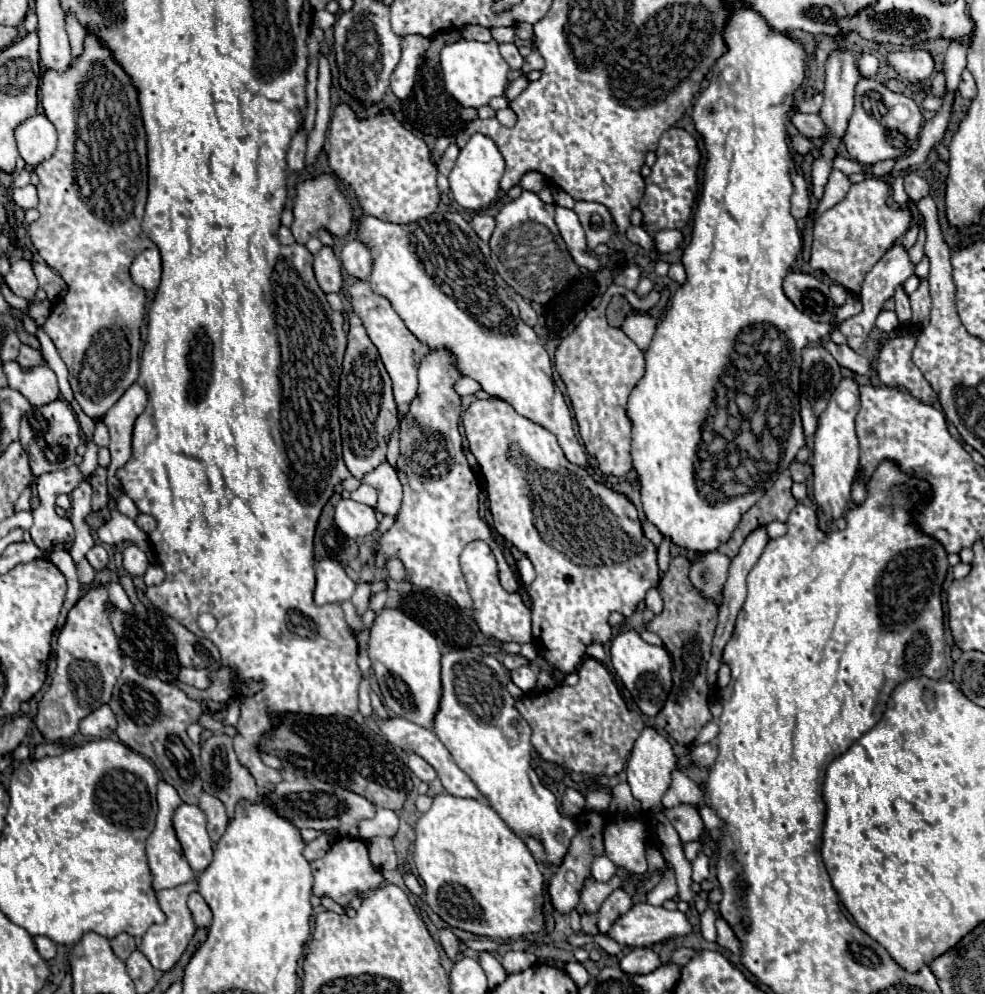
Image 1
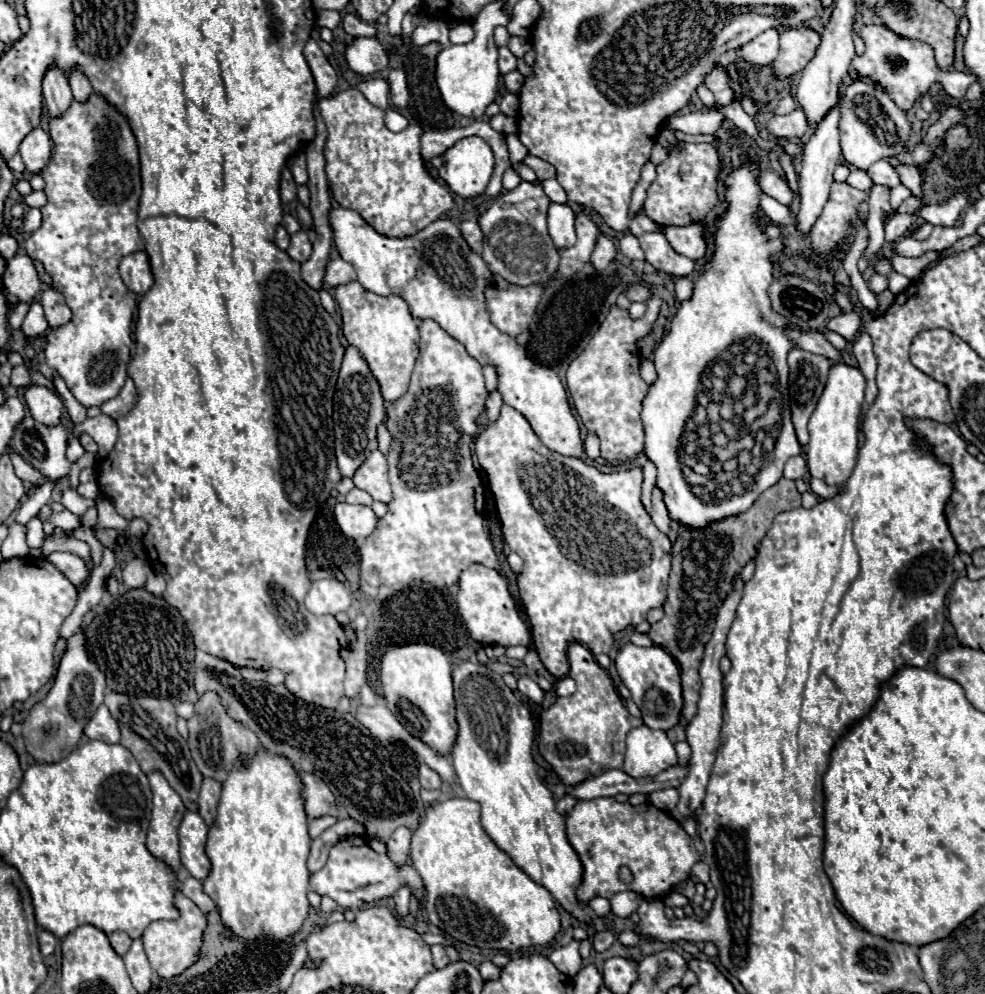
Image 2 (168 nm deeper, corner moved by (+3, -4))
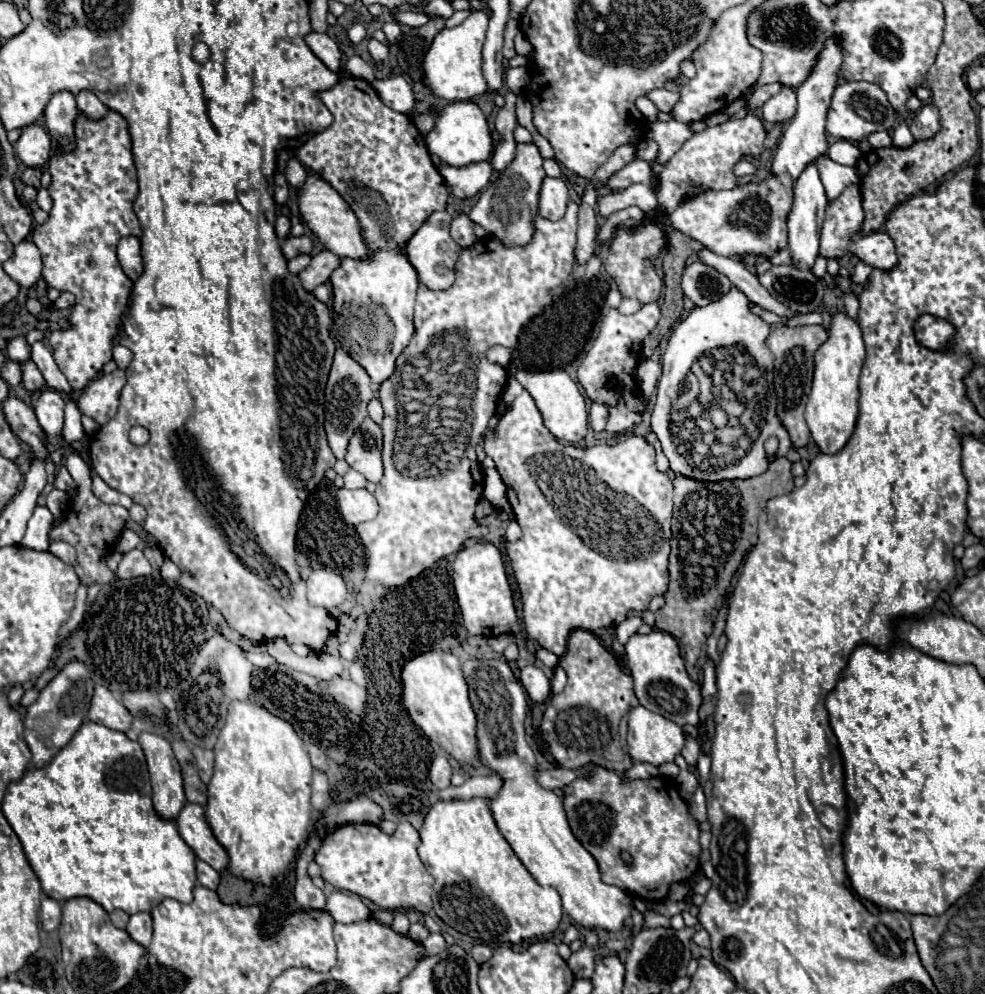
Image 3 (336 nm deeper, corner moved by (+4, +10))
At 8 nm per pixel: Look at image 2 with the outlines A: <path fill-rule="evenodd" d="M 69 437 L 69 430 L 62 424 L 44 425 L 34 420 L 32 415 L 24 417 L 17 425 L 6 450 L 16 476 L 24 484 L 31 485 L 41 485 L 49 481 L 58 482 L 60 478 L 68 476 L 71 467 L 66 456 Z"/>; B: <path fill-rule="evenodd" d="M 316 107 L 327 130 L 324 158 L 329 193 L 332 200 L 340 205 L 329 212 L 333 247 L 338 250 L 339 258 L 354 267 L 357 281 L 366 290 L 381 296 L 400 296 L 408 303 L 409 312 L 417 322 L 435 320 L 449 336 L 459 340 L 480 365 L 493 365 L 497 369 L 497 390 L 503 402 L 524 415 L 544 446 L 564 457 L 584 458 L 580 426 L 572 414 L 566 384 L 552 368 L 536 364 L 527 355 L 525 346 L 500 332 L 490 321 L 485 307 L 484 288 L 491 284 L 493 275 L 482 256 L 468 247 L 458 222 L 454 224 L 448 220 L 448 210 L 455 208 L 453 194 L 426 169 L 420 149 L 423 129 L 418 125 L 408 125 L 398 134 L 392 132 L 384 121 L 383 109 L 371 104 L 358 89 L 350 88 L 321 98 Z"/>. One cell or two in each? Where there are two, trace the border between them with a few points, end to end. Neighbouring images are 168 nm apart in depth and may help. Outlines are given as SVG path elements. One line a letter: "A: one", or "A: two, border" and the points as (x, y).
A: two, border (9, 447), (11, 446), (49, 480)
B: two, border (339, 207), (357, 211), (377, 231), (389, 237), (411, 235), (432, 221), (447, 215)

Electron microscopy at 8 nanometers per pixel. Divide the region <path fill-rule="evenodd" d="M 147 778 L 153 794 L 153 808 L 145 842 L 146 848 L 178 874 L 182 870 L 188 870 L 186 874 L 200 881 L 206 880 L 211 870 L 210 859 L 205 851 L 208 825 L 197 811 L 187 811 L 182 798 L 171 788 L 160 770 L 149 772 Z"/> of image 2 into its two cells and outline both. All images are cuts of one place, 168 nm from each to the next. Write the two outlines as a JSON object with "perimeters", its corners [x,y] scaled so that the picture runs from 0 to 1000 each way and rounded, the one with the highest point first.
{"perimeters":[[[[162,775],[151,777],[149,783],[155,799],[155,813],[147,847],[148,853],[150,853],[153,859],[159,861],[159,864],[164,865],[171,872],[176,873],[176,876],[183,879],[185,877],[185,870],[182,859],[181,833],[183,832],[184,825],[189,820],[190,813],[187,812],[185,803],[174,793]]],[[[190,816],[181,833],[182,859],[185,875],[203,886],[209,885],[214,875],[208,856],[212,832],[201,817]]]]}

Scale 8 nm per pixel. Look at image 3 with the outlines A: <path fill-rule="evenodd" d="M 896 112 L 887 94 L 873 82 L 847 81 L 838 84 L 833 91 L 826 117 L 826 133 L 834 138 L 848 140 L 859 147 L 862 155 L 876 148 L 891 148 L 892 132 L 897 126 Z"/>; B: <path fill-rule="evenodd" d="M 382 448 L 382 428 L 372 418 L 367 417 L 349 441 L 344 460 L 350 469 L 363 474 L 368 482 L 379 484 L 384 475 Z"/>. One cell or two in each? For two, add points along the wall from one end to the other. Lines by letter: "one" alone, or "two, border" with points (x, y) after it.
A: two, border (891, 132), (885, 129), (873, 132), (869, 136), (869, 143), (872, 148)
B: one

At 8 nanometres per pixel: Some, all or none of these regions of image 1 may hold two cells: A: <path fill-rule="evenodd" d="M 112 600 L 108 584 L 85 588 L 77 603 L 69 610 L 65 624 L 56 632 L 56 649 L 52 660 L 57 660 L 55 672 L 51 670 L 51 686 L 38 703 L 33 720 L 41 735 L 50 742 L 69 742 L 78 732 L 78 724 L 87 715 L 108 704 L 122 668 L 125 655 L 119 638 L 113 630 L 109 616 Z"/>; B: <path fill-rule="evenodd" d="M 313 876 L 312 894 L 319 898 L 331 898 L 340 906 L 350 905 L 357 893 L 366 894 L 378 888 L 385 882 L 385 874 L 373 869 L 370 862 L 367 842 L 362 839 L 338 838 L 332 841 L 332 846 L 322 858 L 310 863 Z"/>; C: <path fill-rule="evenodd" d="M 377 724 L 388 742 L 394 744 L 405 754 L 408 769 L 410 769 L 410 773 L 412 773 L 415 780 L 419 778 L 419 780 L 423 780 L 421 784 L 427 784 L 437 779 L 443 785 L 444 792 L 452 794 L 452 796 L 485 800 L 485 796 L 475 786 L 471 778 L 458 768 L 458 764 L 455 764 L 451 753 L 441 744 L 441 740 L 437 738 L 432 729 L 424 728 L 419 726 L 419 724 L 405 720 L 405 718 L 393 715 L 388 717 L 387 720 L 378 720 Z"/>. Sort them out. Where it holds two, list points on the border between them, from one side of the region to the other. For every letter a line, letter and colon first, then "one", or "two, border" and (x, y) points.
A: one
B: one
C: two, border (406, 756), (410, 753), (420, 755), (433, 768), (437, 778)

